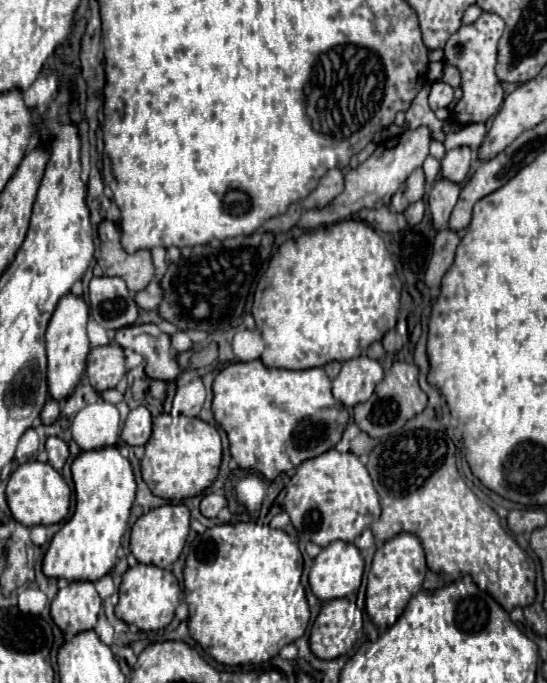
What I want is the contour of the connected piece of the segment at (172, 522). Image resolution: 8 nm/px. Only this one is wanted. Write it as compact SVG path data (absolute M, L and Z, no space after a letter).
M162 505L156 509L150 509L146 515L142 515L132 531L130 531L130 551L140 563L146 565L156 565L162 569L170 569L172 563L180 557L182 547L186 543L188 531L190 531L190 521L188 521L188 507L186 505Z

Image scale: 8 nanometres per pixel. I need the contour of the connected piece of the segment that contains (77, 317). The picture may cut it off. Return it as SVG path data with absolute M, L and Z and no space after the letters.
M68 293L56 305L52 319L46 329L46 351L48 351L48 391L50 395L60 401L66 399L74 387L78 385L82 371L86 367L86 357L90 351L88 337L86 337L86 323L88 323L88 305L82 297Z

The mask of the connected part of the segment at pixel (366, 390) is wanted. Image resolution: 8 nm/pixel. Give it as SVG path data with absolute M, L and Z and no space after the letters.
M354 357L342 365L340 375L332 381L332 393L346 407L370 399L374 387L384 379L384 369L370 357Z

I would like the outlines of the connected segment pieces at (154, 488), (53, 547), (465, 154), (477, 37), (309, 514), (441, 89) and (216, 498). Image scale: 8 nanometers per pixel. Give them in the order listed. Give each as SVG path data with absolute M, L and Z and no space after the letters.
M158 415L152 423L152 437L146 443L142 465L142 479L150 491L162 499L188 499L200 495L210 487L218 475L222 461L222 443L218 431L198 417L186 415Z
M116 447L100 449L100 451L82 451L78 459L72 463L72 479L74 479L74 489L76 489L76 511L72 519L68 519L62 529L54 535L50 541L50 547L44 555L44 565L42 571L46 577L52 579L66 579L66 581L98 581L104 575L108 575L116 561L118 561L118 547L120 539L128 527L128 517L130 509L136 497L136 481L134 473L130 467L130 461L118 453Z
M456 147L446 153L442 159L442 175L444 179L452 179L454 183L462 183L470 171L470 163L474 153L470 147Z
M482 13L476 23L462 25L452 39L448 39L444 53L446 63L460 67L462 73L462 99L452 111L452 119L456 123L486 123L494 117L504 101L504 91L500 79L496 77L496 57L498 57L498 41L504 33L504 21L498 15Z
M330 449L296 467L296 475L292 477L284 499L284 511L290 515L298 533L306 535L312 543L326 547L332 541L352 543L380 517L380 501L360 459L350 451L340 453Z
M434 83L432 91L430 91L430 107L432 111L440 109L440 107L448 107L454 99L454 89L446 83Z
M216 493L206 495L200 503L200 511L204 517L216 517L222 507L226 507L226 499L224 495L216 495Z

